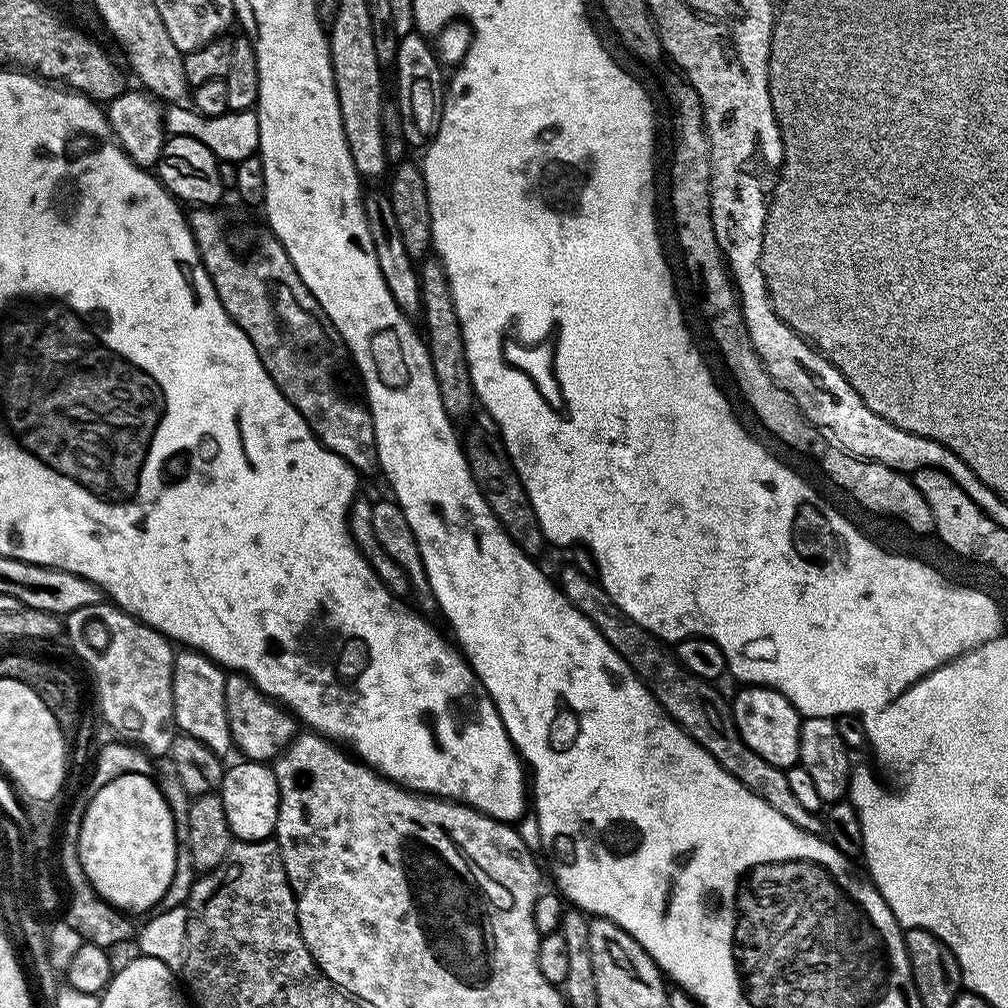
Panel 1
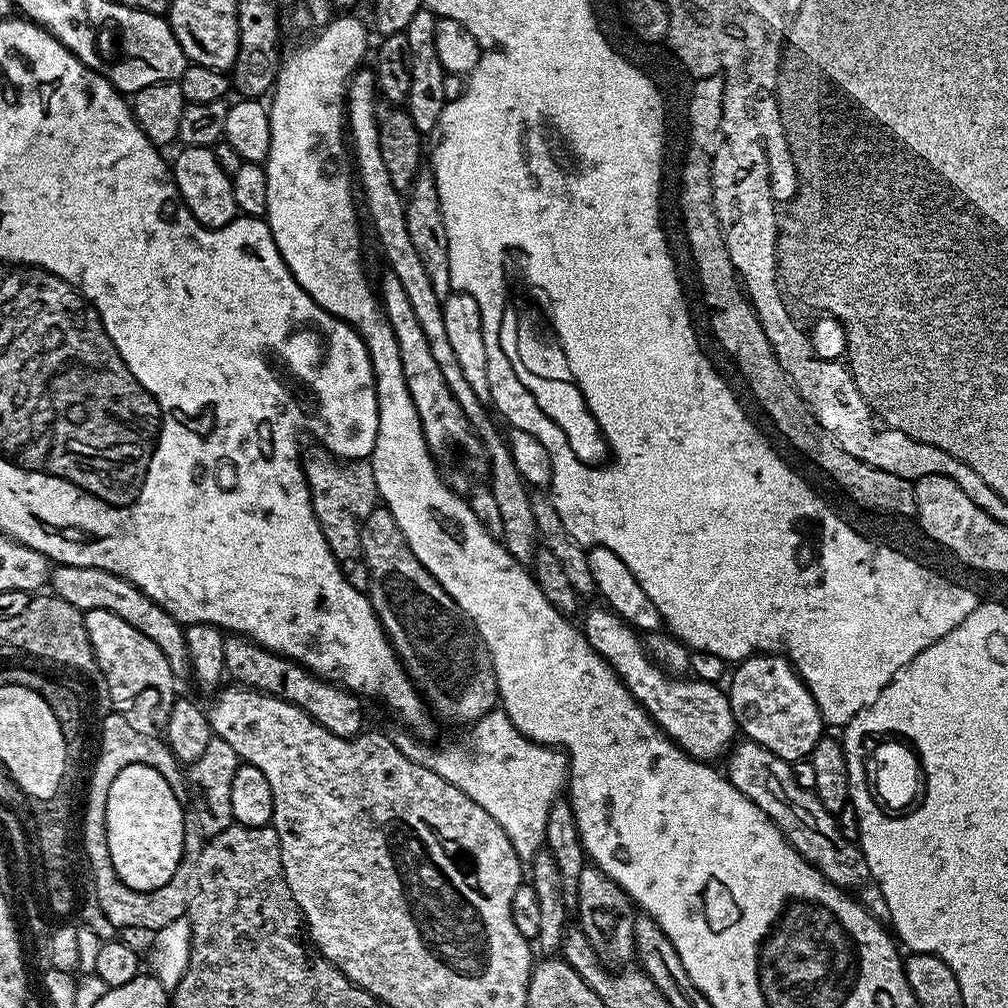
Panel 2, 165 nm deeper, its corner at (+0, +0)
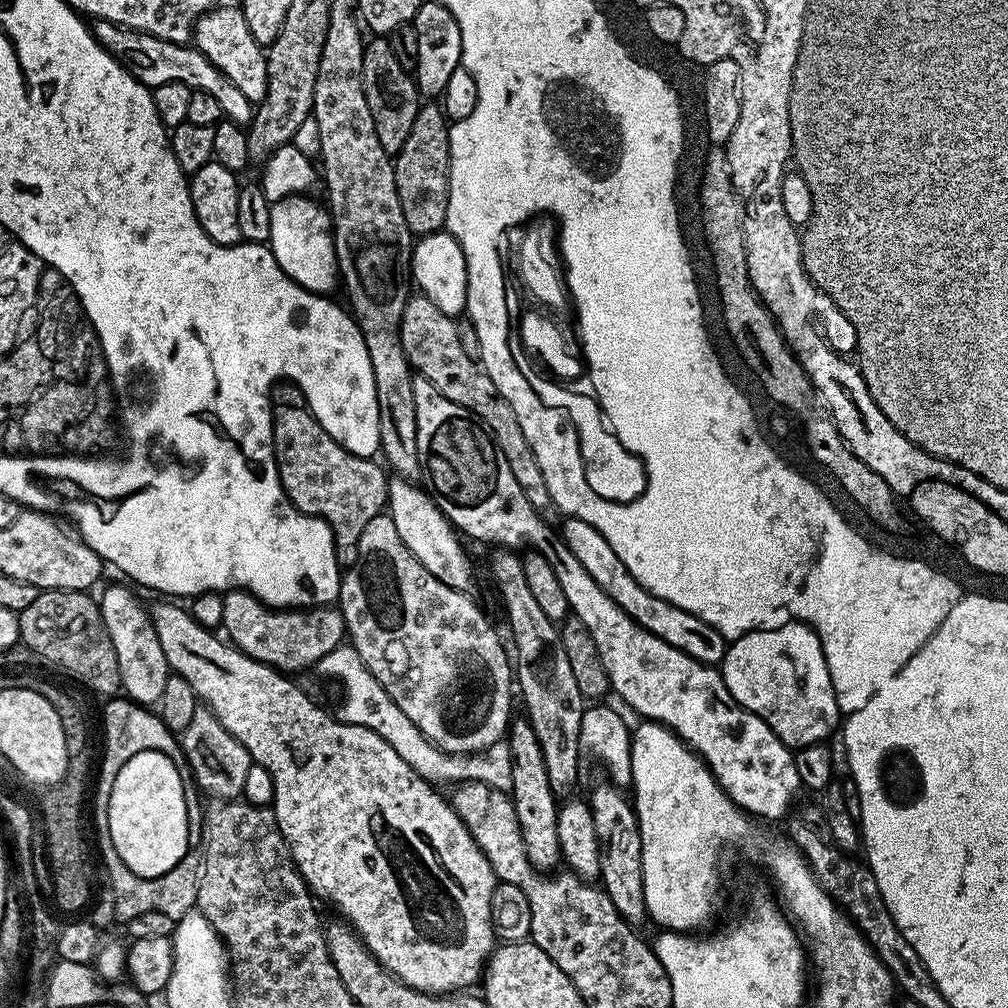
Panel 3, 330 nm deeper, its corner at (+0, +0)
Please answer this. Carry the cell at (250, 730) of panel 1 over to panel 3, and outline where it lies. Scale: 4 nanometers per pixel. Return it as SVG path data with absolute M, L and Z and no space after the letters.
M229 590L223 593L222 632L232 647L246 654L254 662L262 662L275 668L277 672L296 674L311 664L319 665L325 656L330 656L335 648L341 647L346 636L344 616L336 606L313 606L311 608L274 608L263 604L252 592Z

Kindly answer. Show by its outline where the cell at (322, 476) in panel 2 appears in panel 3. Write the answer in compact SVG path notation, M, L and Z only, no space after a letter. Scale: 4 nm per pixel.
M277 403L272 414L272 441L280 485L297 512L318 516L332 527L336 563L351 566L356 561L356 547L358 538L362 538L362 530L366 530L370 518L385 511L389 477L384 476L385 469L380 469L375 459L343 448L314 419L307 407L299 407Z

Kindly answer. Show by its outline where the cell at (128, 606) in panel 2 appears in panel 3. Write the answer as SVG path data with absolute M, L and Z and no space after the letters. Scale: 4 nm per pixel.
M166 600L162 602L164 603L151 607L150 615L152 625L155 626L158 634L158 642L162 646L162 654L166 654L169 669L175 675L186 678L186 682L190 682L190 686L194 690L197 701L203 707L211 710L218 718L218 722L222 722L222 726L226 726L226 730L230 730L230 734L234 734L234 738L238 738L238 742L242 742L242 746L246 746L246 750L255 763L266 766L266 770L270 770L270 774L274 778L274 798L271 807L276 813L276 821L288 847L288 852L292 856L292 862L299 870L304 883L308 885L308 891L321 901L324 899L336 904L337 910L341 912L337 913L356 929L356 933L374 954L374 958L378 958L380 965L387 972L397 976L406 987L433 994L455 994L461 990L471 989L473 987L471 984L475 980L477 983L481 979L488 957L492 955L498 944L498 937L492 928L490 918L490 898L494 894L498 881L486 854L482 854L482 850L474 842L470 830L452 809L451 803L445 797L443 800L429 781L423 780L414 770L410 770L410 766L406 766L406 762L402 762L402 758L398 758L394 746L390 746L382 738L378 738L378 734L374 734L374 730L366 730L366 726L343 723L335 715L332 717L330 713L323 712L292 681L295 679L289 678L285 673L277 672L275 668L266 666L262 662L254 662L249 656L232 647L227 639L221 638L215 631L201 626L185 607L182 609L174 605L177 603Z

